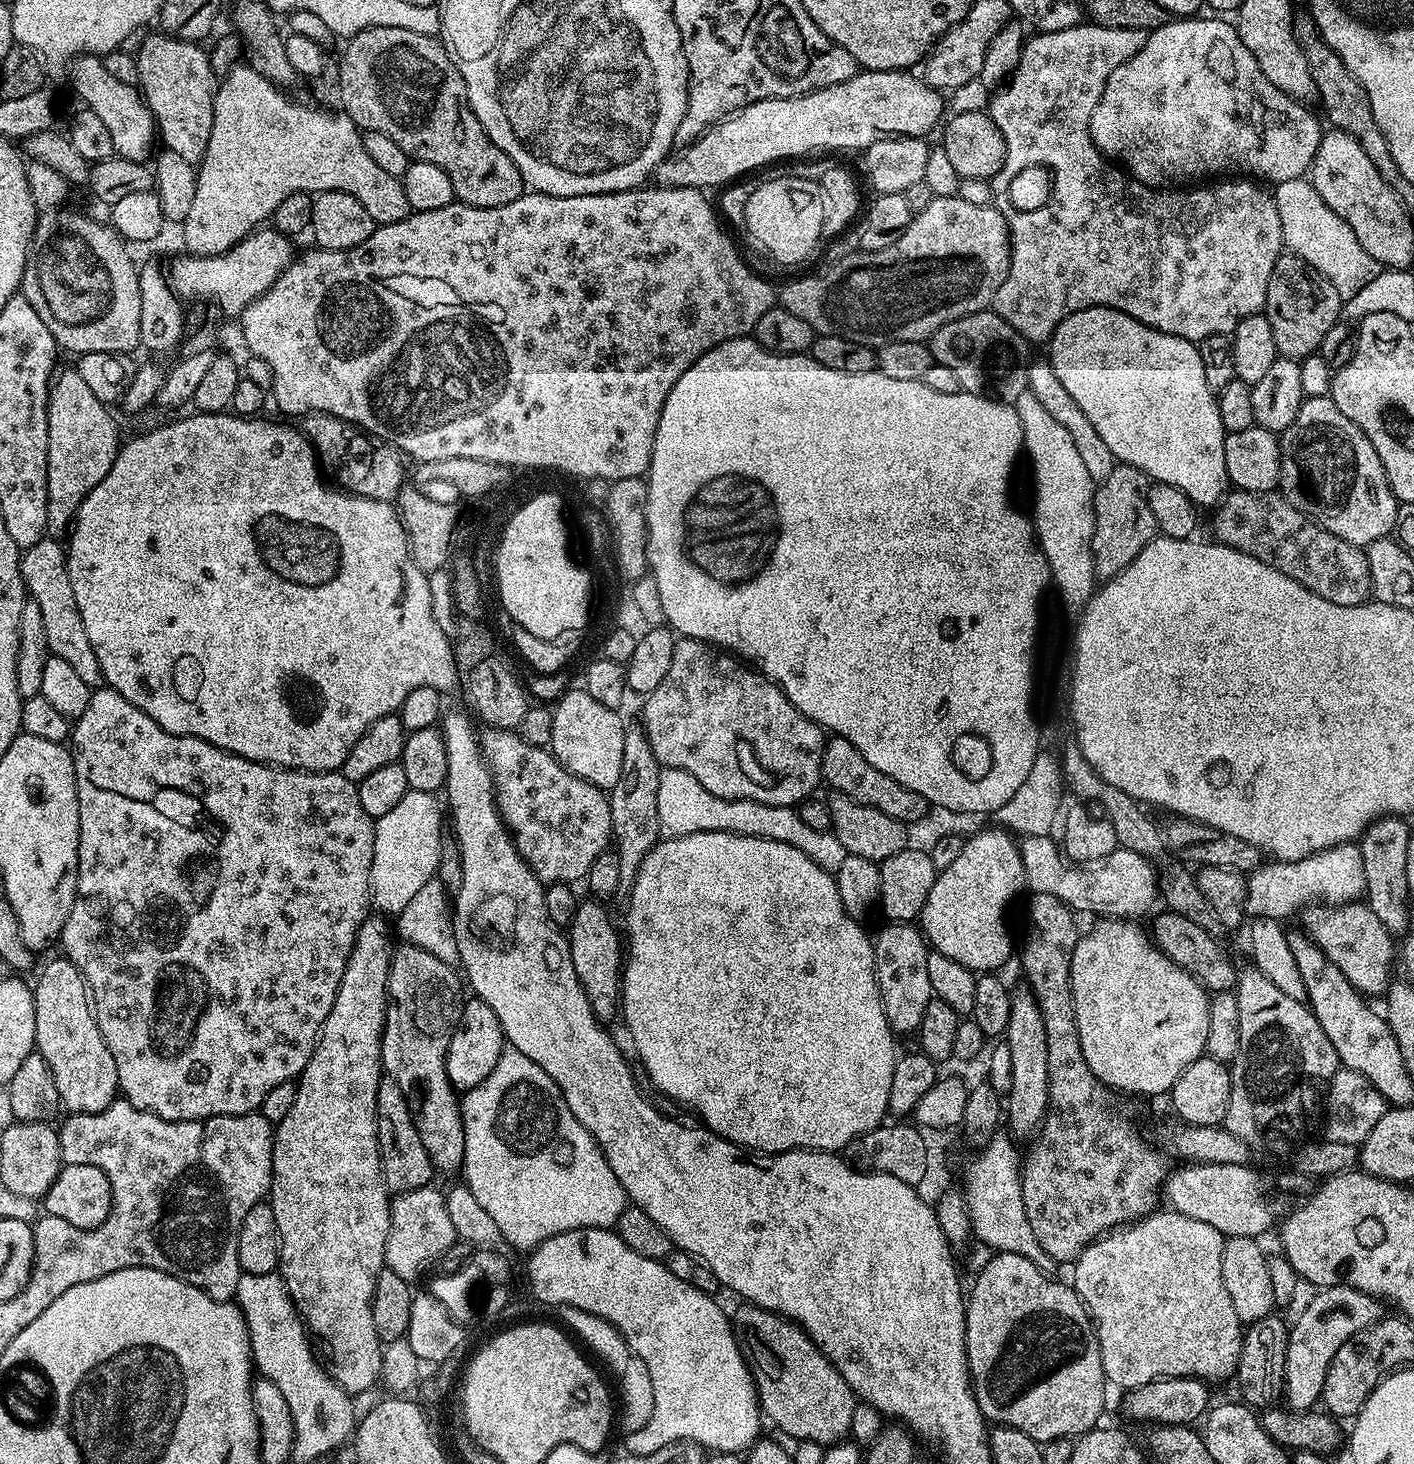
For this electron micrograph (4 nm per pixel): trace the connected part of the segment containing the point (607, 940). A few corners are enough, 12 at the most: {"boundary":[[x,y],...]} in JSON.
{"boundary":[[577,903],[566,935],[602,1022],[621,1011],[622,936],[603,903]]}

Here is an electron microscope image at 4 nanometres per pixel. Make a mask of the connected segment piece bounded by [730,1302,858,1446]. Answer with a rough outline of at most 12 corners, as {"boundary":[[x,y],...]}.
{"boundary":[[747,1302],[732,1333],[793,1441],[848,1436],[858,1397],[800,1325]]}

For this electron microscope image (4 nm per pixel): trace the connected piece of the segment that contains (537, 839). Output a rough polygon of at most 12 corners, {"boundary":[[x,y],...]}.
{"boundary":[[519,731],[480,736],[496,807],[545,886],[612,840],[605,789]]}

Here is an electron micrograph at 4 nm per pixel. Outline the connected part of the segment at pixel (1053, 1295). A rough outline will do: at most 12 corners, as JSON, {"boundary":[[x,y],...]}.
{"boundary":[[996,1252],[966,1296],[985,1421],[1037,1442],[1101,1423],[1075,1287]]}

